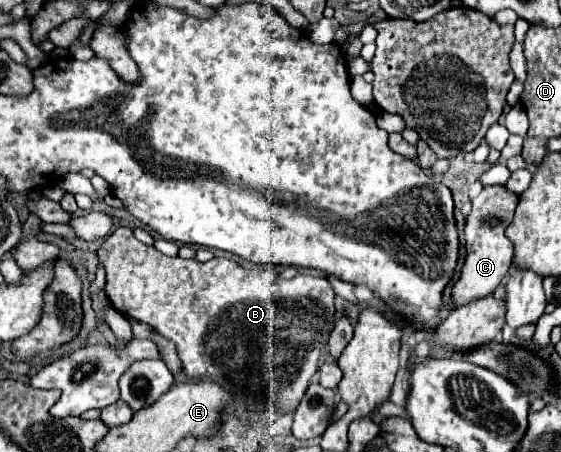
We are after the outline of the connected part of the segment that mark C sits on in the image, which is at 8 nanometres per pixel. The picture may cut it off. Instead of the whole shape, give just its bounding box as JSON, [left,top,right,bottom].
[449,186,519,308]

